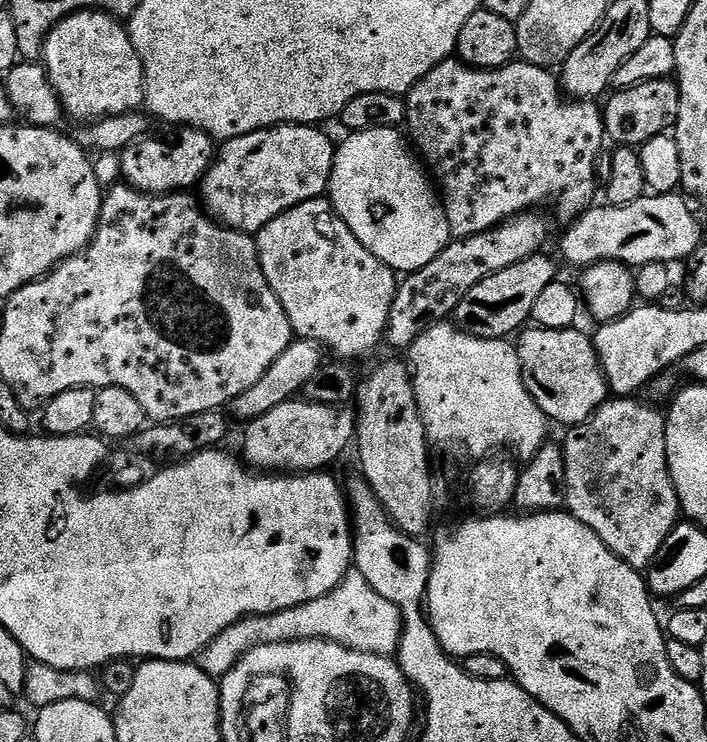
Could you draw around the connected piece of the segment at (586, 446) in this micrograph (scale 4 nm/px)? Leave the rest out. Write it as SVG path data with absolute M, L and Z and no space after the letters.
M612 398L605 401L603 406L586 423L573 425L567 431L569 433L565 440L562 440L562 450L566 462L564 499L567 511L571 512L574 518L578 518L578 522L586 522L586 526L590 526L590 530L594 530L594 534L598 534L598 538L602 538L602 542L606 542L606 546L614 555L622 558L629 566L637 570L646 570L652 565L658 550L662 550L662 542L666 542L666 538L670 538L670 534L682 520L680 499L674 490L674 482L666 458L665 422L665 415L661 411L659 413L652 407L636 401L636 398Z

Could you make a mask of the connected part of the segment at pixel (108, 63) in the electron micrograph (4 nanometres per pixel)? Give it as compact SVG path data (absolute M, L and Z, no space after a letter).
M97 9L73 12L52 28L44 40L42 63L48 80L54 86L65 113L80 122L94 122L107 116L122 116L136 112L144 105L145 72L138 52L134 49L127 27L115 16Z

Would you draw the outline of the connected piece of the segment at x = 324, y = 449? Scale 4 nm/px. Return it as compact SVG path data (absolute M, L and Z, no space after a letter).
M297 398L274 406L270 414L247 421L243 463L264 474L299 474L327 469L356 439L356 413L351 407L335 408Z

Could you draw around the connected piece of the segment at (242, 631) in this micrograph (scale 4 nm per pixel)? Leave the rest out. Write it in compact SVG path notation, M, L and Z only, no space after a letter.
M349 570L342 582L330 590L330 594L322 594L322 598L314 598L314 602L306 602L302 606L294 606L290 610L275 612L269 616L248 616L234 626L222 630L214 642L204 647L198 657L200 669L214 678L223 678L235 666L240 657L255 648L257 644L277 644L287 640L329 640L359 652L369 652L379 656L392 656L400 646L400 611L394 602L382 598L366 578L355 570Z

